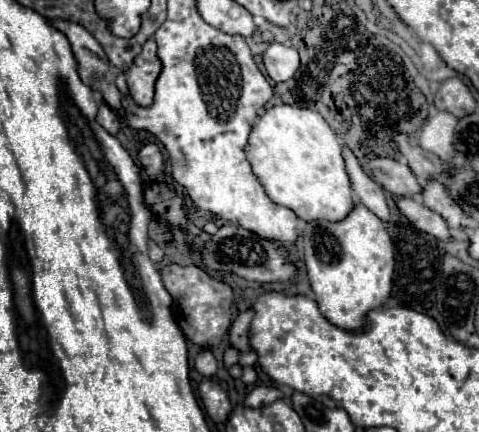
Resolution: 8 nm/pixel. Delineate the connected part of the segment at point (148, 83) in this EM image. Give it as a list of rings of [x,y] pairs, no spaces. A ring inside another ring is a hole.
[[[153,39],[143,43],[143,51],[135,57],[127,71],[127,85],[133,101],[141,107],[149,107],[155,93],[155,81],[161,73],[161,61],[157,57],[157,45]]]

